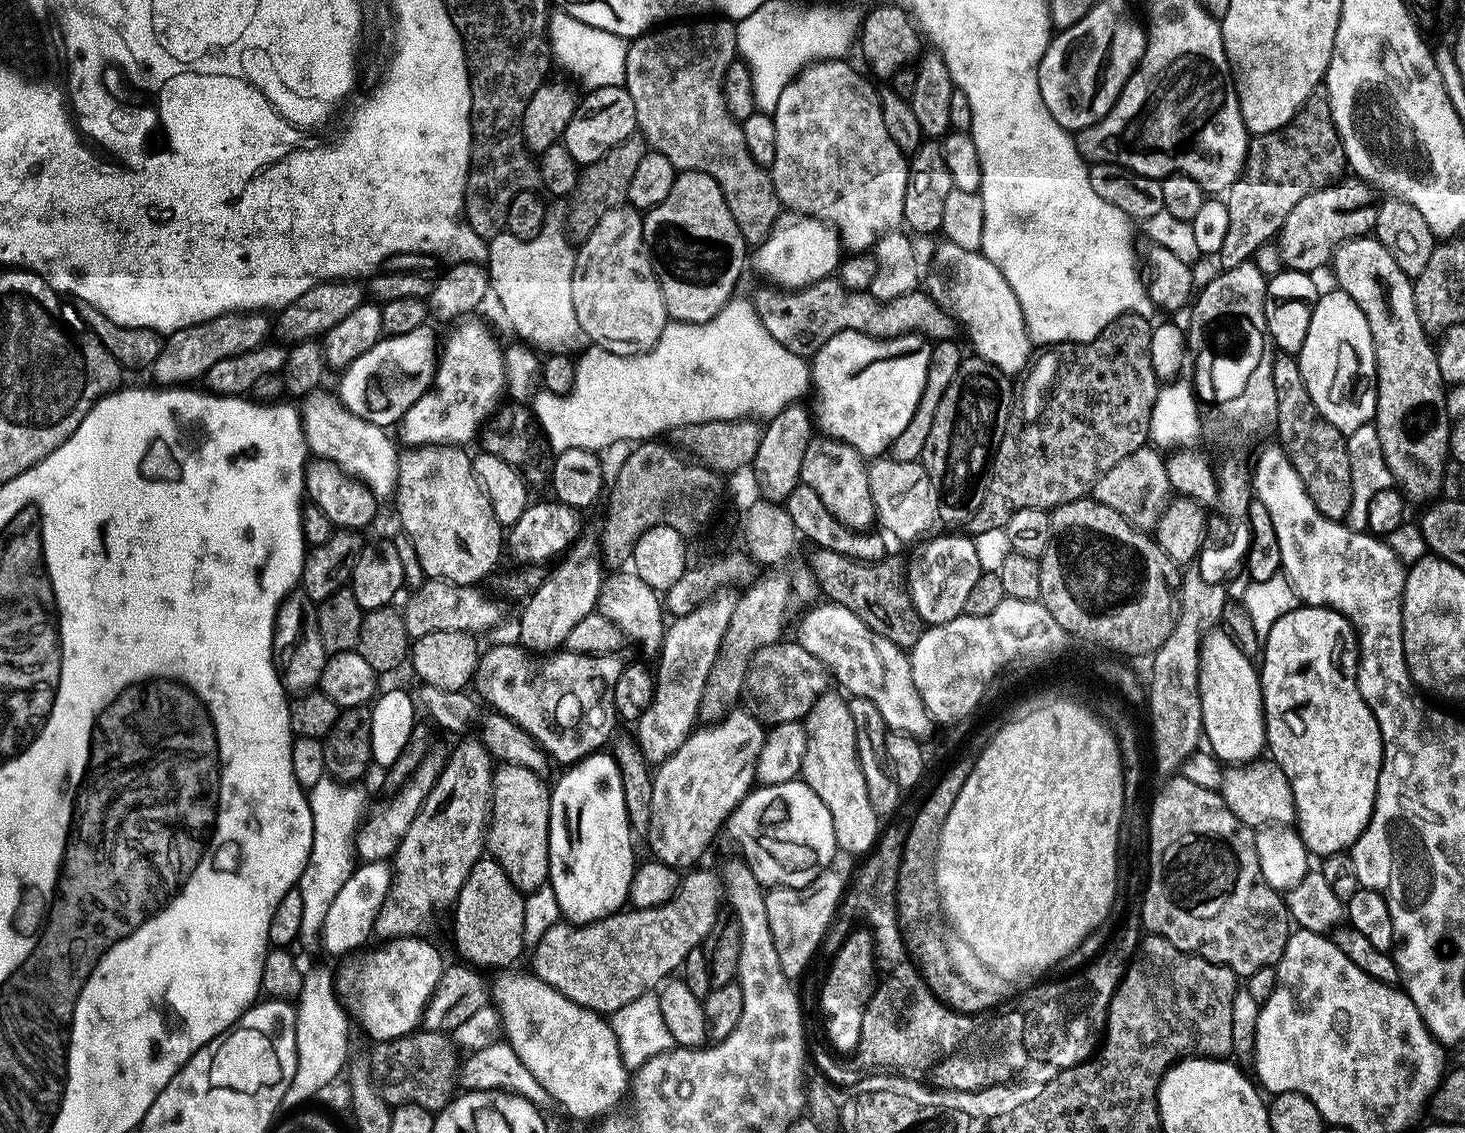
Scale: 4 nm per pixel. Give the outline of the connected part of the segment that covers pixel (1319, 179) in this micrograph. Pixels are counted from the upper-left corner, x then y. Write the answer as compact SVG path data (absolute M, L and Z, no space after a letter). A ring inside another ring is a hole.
M1317 90L1306 98L1290 122L1278 130L1249 139L1244 169L1226 193L1230 223L1226 225L1226 239L1218 254L1219 267L1233 268L1252 260L1255 252L1279 233L1290 210L1294 210L1302 198L1337 183L1345 172L1342 133L1336 129L1327 95Z

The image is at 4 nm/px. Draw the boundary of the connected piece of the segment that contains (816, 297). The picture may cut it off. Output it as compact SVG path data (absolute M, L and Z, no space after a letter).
M829 278L795 290L772 286L772 296L757 296L760 305L756 310L762 310L760 321L774 342L782 342L786 350L811 358L819 348L826 346L826 342L830 342L830 338L834 338L834 334L843 332L861 332L863 336L874 336L877 340L888 340L906 332L923 334L928 328L930 306L934 303L933 297L923 291L907 292L893 300L880 300L868 290L847 291L839 279Z

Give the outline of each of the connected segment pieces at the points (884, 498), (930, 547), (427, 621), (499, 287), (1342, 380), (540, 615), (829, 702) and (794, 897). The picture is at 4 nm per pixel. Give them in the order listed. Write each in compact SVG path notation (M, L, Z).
M876 458L867 465L866 475L871 507L876 507L876 516L890 535L900 540L912 540L915 536L923 537L923 532L932 523L937 523L936 492L923 463Z
M936 536L933 540L925 539L923 541L925 544L913 554L912 561L908 564L908 576L906 572L908 597L912 600L914 610L918 610L925 625L945 624L961 615L966 606L966 597L969 596L974 582L978 582L981 568L978 553L975 550L975 539L964 536Z
M425 579L423 586L412 594L408 605L402 608L409 637L425 636L442 630L469 634L490 631L500 620L500 604L483 596L480 590L467 584L451 584L448 580Z
M502 231L487 241L488 258L486 267L494 300L500 303L508 324L517 332L515 334L525 344L549 356L575 357L588 351L590 341L586 330L578 322L578 314L574 314L574 298L572 297L572 266L574 263L573 249L568 249L564 241L565 233L547 231L537 240L514 238L514 234Z
M1331 290L1312 305L1310 326L1298 353L1300 374L1314 406L1342 433L1358 430L1376 414L1376 355L1366 316L1345 292Z
M581 535L560 561L561 564L553 572L549 571L544 581L536 585L534 591L527 597L528 605L520 616L519 643L532 654L548 654L559 649L570 634L570 630L574 630L574 626L578 626L582 618L597 611L600 588L606 577L601 545L597 537L595 540L592 536Z
M825 695L808 712L804 724L808 742L799 775L810 786L810 790L814 790L814 794L826 802L826 810L830 810L834 826L837 849L841 853L853 852L856 858L860 858L875 848L882 831L882 820L870 804L866 778L860 769L854 714L850 714L848 700L843 695L832 695Z
M829 866L815 876L804 888L785 888L776 886L766 895L766 914L770 914L770 934L774 934L774 946L778 950L778 962L782 970L788 975L788 979L796 982L799 976L808 968L808 963L816 956L816 951L821 951L824 938L832 926L834 917L837 915L836 907L844 896L844 876L836 869Z

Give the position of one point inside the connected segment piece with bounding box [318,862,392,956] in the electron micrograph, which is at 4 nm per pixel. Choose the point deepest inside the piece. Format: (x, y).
(352, 916)

